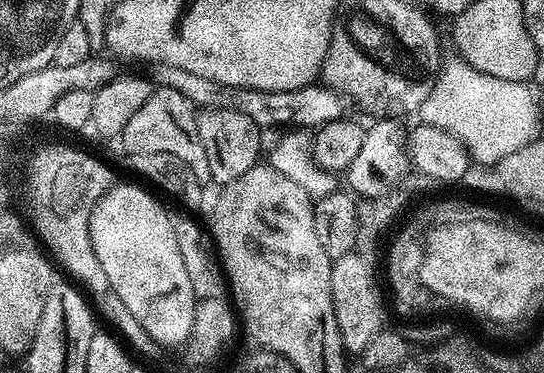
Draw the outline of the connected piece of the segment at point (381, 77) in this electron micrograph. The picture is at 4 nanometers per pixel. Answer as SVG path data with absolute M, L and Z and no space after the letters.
M338 20L333 27L329 51L321 66L320 76L324 84L337 90L348 98L357 97L358 101L377 119L402 119L408 113L420 114L423 99L431 95L433 81L425 77L408 77L389 65L369 57L369 53L357 42L355 34L349 30L345 21Z

